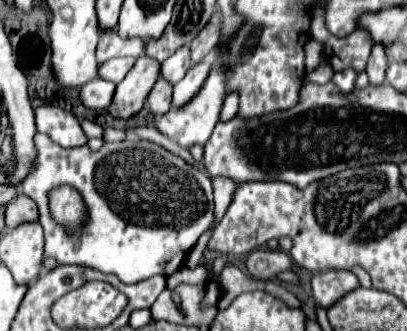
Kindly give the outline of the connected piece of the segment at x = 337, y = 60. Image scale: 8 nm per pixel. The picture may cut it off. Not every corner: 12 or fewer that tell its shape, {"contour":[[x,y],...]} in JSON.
{"contour":[[325,30],[333,70],[365,70],[373,42],[367,30],[337,38]]}

